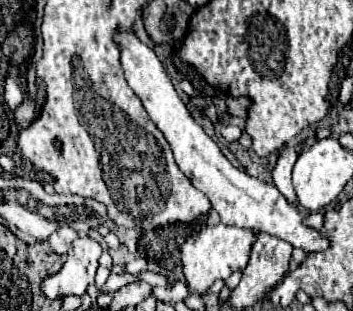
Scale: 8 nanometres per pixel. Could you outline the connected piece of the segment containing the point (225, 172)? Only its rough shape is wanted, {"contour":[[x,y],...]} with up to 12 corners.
{"contour":[[115,31],[121,67],[221,223],[307,253],[329,241],[275,185],[231,165],[159,57]]}

